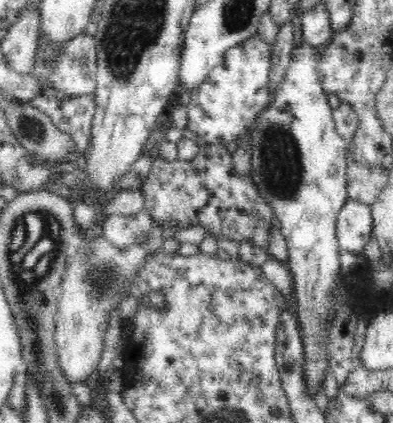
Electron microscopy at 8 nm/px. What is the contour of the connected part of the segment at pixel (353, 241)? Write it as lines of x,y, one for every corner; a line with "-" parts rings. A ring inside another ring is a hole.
347,199
338,213
336,227
340,249
363,254
363,249
373,233
370,206

